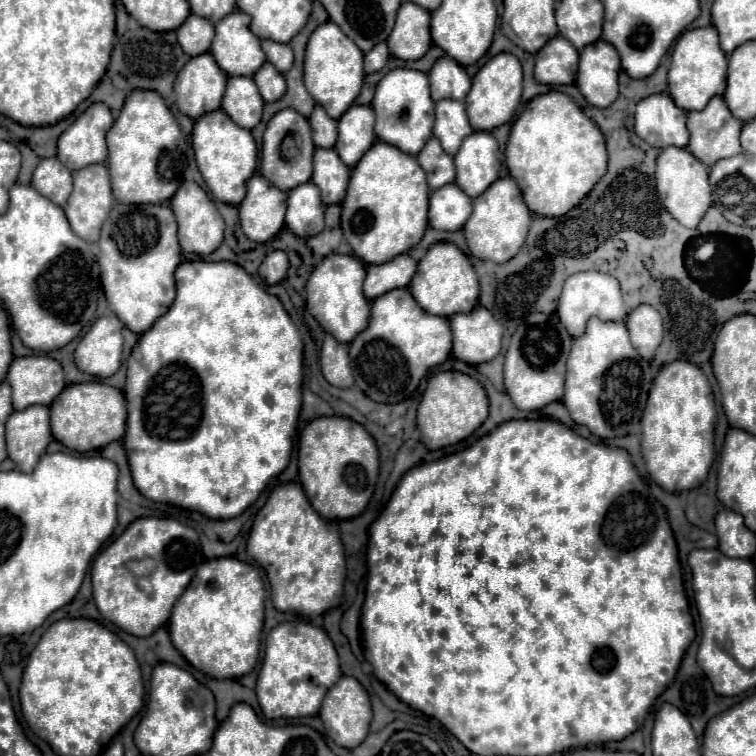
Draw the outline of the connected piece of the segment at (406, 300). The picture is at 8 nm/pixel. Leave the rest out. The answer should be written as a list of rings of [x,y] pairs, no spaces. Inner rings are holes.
[[[392,289],[372,301],[368,327],[350,343],[350,365],[356,385],[378,403],[400,403],[408,399],[430,367],[444,363],[450,355],[450,321],[426,313],[408,289]]]

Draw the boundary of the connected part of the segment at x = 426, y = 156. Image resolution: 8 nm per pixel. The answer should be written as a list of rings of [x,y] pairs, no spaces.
[[[430,137],[416,157],[422,169],[426,169],[428,173],[428,185],[432,191],[442,185],[454,183],[454,161],[448,153],[444,153],[436,137]]]

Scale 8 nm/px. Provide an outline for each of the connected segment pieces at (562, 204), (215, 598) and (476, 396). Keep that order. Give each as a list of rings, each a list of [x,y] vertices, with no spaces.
[[[550,91],[534,97],[514,121],[506,145],[506,165],[522,189],[530,211],[546,217],[562,217],[606,173],[604,135],[566,93]]]
[[[218,557],[207,560],[197,567],[192,583],[172,609],[168,627],[174,647],[188,659],[190,665],[194,665],[196,669],[214,679],[240,679],[256,667],[262,623],[264,623],[264,585],[258,571],[236,557]]]
[[[440,371],[428,379],[428,387],[418,405],[418,429],[428,449],[442,449],[472,435],[488,417],[488,397],[484,387],[466,373]]]

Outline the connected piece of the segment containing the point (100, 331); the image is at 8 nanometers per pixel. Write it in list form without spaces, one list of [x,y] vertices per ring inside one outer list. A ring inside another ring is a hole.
[[[108,315],[94,321],[90,331],[76,347],[74,359],[80,371],[110,377],[118,371],[122,361],[122,323],[118,317]]]

